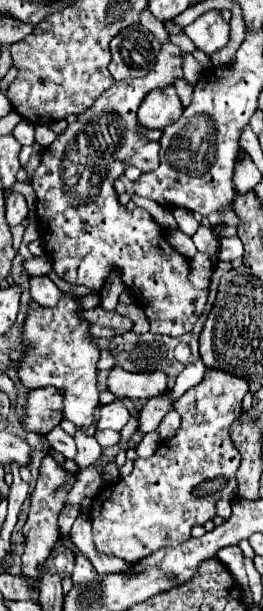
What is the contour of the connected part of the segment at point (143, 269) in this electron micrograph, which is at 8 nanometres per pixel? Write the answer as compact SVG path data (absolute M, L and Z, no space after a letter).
M164 43L158 53L156 67L150 71L150 75L142 79L116 81L110 89L106 89L94 101L92 107L82 111L78 119L70 123L56 137L56 141L42 151L40 165L32 175L32 189L38 197L36 217L38 217L38 227L42 227L40 237L44 243L44 251L52 257L56 275L72 285L92 287L98 295L108 273L114 269L120 271L124 285L132 293L136 293L134 299L138 301L138 305L142 305L144 313L148 315L150 331L170 337L180 337L194 327L194 323L204 311L208 293L196 289L188 281L188 273L190 273L188 259L168 243L166 231L162 233L162 227L152 219L152 215L148 211L128 211L124 205L120 205L118 193L114 191L114 181L120 179L128 167L138 167L146 171L158 167L160 143L150 141L138 133L136 111L142 99L150 91L174 85L174 81L180 77L182 77L182 51L176 45Z

